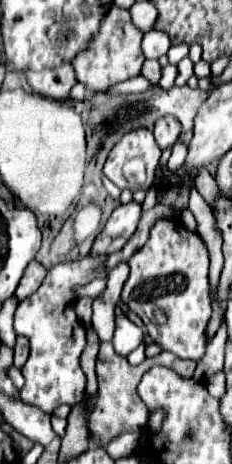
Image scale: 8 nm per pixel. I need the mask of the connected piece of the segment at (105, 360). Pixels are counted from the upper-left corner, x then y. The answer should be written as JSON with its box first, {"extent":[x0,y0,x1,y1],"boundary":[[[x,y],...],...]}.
{"extent":[89,343,195,447],"boundary":[[[101,343],[99,355],[97,355],[97,381],[99,381],[99,391],[95,397],[95,403],[89,413],[89,433],[91,433],[91,445],[93,447],[105,447],[109,441],[115,437],[127,433],[127,431],[143,431],[147,425],[147,405],[139,399],[137,395],[137,385],[143,377],[145,371],[149,371],[155,365],[169,367],[177,371],[181,377],[189,379],[195,371],[195,361],[189,359],[179,359],[177,355],[171,355],[169,351],[159,353],[153,359],[145,359],[139,365],[129,365],[129,361],[123,355],[117,355],[113,351],[111,343]]]}

